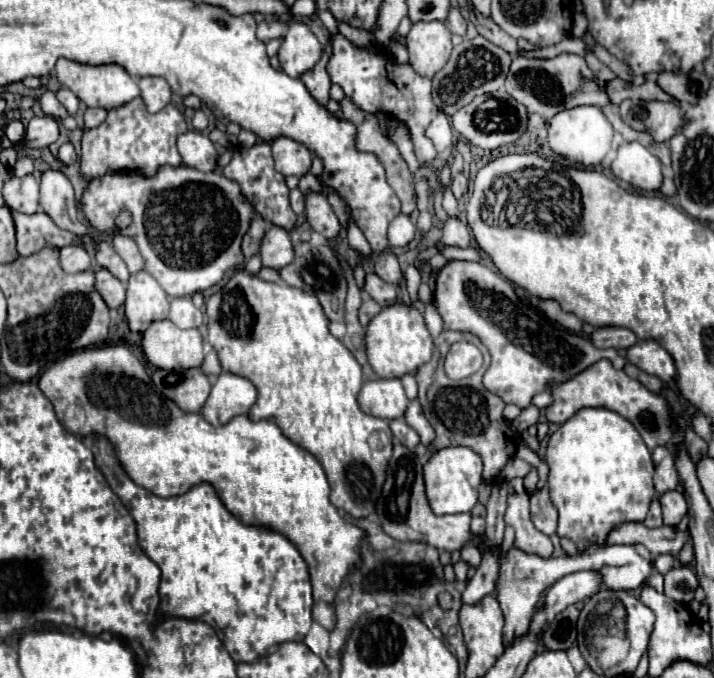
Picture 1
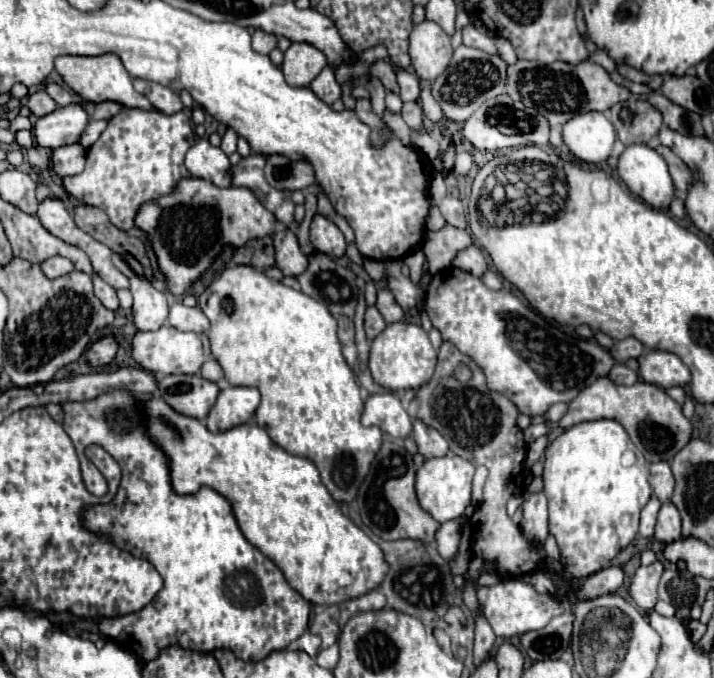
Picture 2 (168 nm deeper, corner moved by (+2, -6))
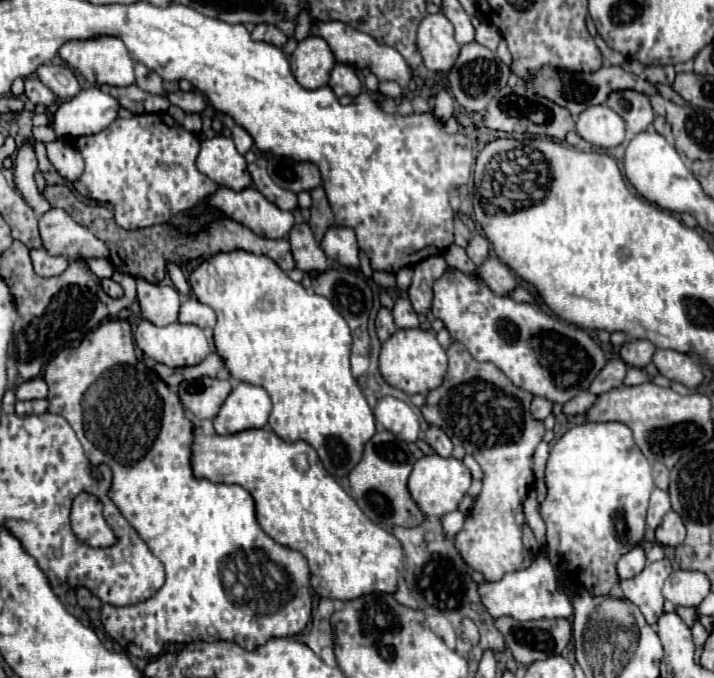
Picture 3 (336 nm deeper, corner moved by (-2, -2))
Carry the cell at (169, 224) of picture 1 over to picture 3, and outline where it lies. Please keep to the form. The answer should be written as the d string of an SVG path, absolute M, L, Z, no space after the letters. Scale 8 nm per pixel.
M220 186L214 194L210 194L208 208L220 210L238 222L244 220L244 226L264 238L284 238L294 224L292 212L282 212L252 186L240 192Z

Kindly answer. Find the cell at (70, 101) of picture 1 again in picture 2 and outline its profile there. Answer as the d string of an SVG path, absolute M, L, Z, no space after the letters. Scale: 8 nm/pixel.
M46 84L44 90L48 92L48 96L50 96L58 106L68 106L68 104L74 100L74 96L72 96L72 92L70 92L68 86L62 86L62 84Z

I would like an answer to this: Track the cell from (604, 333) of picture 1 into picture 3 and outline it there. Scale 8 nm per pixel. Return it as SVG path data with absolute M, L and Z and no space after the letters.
M630 340L620 348L620 358L630 366L644 368L650 362L654 350L656 346L648 340Z

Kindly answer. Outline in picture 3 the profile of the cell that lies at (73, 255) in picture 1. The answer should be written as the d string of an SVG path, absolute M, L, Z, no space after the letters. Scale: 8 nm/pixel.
M38 248L38 250L32 250L30 252L32 256L32 264L34 264L34 270L38 276L44 276L44 278L50 278L50 276L58 276L66 270L68 266L68 258L66 256L50 256L44 248Z

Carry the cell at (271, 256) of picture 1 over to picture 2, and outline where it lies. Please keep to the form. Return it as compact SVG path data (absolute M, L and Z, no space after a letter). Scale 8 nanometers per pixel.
M282 230L274 236L276 266L284 276L298 276L308 268L308 256L300 250L296 234L292 230Z

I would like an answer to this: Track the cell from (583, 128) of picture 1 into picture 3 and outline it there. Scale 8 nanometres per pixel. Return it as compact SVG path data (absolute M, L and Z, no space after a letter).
M606 104L590 106L576 118L576 132L598 148L612 148L624 140L624 120Z

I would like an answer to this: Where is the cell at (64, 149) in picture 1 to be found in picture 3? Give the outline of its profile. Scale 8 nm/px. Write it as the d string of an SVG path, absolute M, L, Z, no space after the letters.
M54 140L54 142L46 144L46 150L48 150L48 158L50 158L52 166L56 168L56 172L62 178L66 178L68 182L74 182L84 172L84 158L76 150L74 144Z

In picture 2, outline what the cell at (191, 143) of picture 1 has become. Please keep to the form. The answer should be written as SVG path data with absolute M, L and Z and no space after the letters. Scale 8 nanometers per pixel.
M200 138L186 154L186 168L188 172L194 176L194 178L202 178L202 180L208 180L220 188L230 188L232 186L232 176L228 174L230 170L230 160L228 156L222 152L222 148L216 148L212 146L206 138Z

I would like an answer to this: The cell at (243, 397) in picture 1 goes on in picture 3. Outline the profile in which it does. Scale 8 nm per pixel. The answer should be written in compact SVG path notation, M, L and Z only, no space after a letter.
M242 382L222 404L222 410L214 418L214 428L218 434L234 434L248 428L262 428L268 424L270 408L270 396L264 388Z

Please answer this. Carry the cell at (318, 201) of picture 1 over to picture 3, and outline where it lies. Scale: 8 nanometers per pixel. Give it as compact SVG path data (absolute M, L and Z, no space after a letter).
M332 226L326 230L322 242L320 242L324 254L332 260L338 260L340 264L348 268L358 268L358 244L352 228L344 226Z

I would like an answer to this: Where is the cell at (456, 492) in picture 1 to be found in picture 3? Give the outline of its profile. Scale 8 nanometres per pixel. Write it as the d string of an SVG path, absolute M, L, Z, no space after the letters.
M432 454L432 456L420 458L414 464L414 470L412 470L410 480L408 480L408 488L410 488L410 494L412 494L414 502L418 504L418 508L426 516L440 518L440 516L450 514L450 512L454 512L458 508L458 504L462 502L464 494L470 488L470 482L472 482L470 470L464 466L462 460L456 460L452 456L450 458L442 458L438 454Z

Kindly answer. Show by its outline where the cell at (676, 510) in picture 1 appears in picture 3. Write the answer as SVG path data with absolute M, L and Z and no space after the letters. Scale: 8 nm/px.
M674 510L666 512L662 524L656 528L656 540L662 542L662 546L678 546L680 542L684 542L684 536L686 528L682 524L682 518Z

